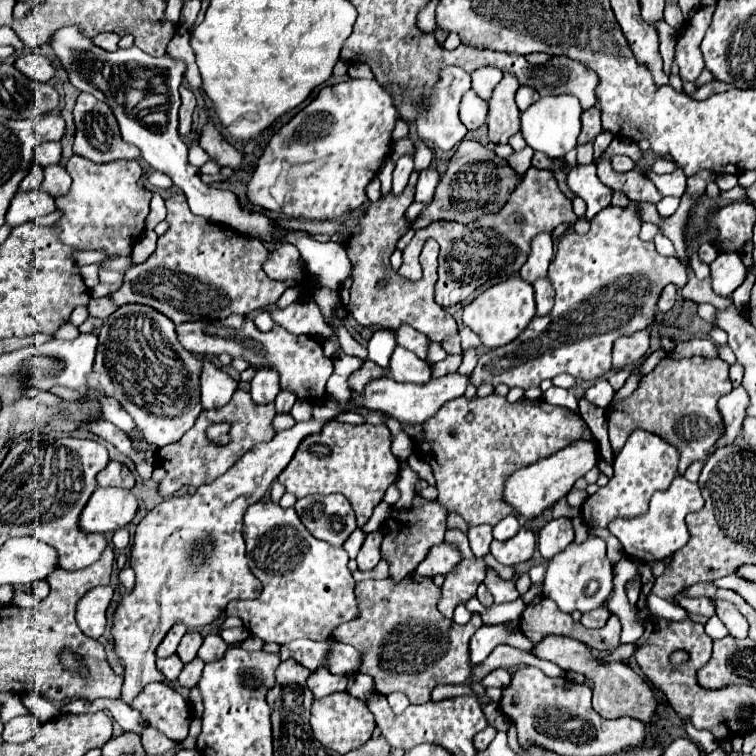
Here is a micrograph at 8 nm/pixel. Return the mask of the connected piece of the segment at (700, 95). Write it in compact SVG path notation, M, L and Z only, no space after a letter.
M708 82L708 84L700 86L700 88L696 88L696 92L694 92L694 94L688 94L688 96L694 98L694 100L704 100L704 98L716 94L716 92L726 92L726 90L730 90L728 84L722 84L722 82Z

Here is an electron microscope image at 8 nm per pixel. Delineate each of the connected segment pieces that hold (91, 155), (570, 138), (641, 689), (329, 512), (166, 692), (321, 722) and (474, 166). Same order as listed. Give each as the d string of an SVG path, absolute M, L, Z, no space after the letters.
M80 94L78 102L74 106L74 122L76 122L76 138L72 144L74 154L88 158L96 164L106 164L106 162L114 162L114 160L138 160L140 158L138 148L134 148L122 140L120 130L118 130L118 122L114 120L112 108L106 102L94 100L94 96L90 96L90 94Z
M546 96L520 114L520 132L532 150L540 150L552 158L562 158L568 150L576 146L576 138L580 134L580 116L582 116L582 108L578 98Z
M546 636L540 644L534 646L534 656L542 660L550 660L558 664L562 670L572 670L578 674L584 674L592 682L592 708L604 716L604 718L620 718L630 716L640 722L650 722L654 716L654 708L658 706L658 700L654 698L650 686L626 664L622 662L608 662L602 656L590 654L590 648L582 642L566 636Z
M342 494L306 496L294 504L294 510L314 538L332 546L342 546L356 530L354 510Z
M154 682L144 686L130 706L142 712L142 718L148 726L156 728L170 740L182 742L188 736L192 708L166 682Z
M334 692L330 696L324 696L322 700L312 702L310 726L312 726L314 738L322 746L326 746L338 754L346 754L350 750L360 748L362 744L366 744L370 740L376 722L364 700L352 698L348 692Z
M464 140L452 156L446 174L440 178L434 200L420 212L414 228L420 230L422 226L428 226L436 220L454 220L464 224L470 224L470 220L480 220L486 214L498 212L514 192L516 184L518 176L504 158L498 158L490 148L474 140Z

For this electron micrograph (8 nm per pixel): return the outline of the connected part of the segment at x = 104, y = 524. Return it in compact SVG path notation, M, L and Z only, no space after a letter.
M96 488L96 492L90 496L86 508L80 516L80 528L86 532L112 532L118 528L124 528L136 514L136 498L130 490L124 488Z

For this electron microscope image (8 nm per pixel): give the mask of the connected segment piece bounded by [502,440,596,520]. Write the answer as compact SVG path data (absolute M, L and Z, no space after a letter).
M576 440L574 444L562 448L560 452L512 472L512 476L506 478L502 500L506 500L506 504L510 504L516 514L524 516L526 520L534 520L540 514L544 514L550 506L554 506L560 498L564 498L574 486L574 482L594 466L596 466L596 444Z

